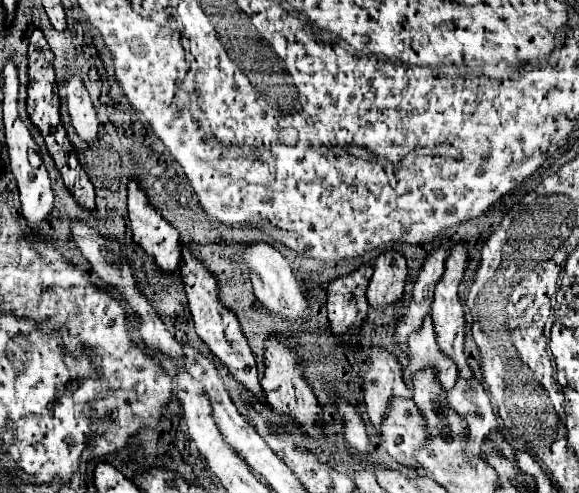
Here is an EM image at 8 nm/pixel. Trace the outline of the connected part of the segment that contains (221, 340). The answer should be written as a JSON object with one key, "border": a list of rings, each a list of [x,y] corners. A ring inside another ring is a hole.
{"border":[[[182,248],[182,282],[186,284],[186,296],[190,302],[190,312],[192,312],[194,324],[196,324],[196,332],[202,338],[202,342],[228,368],[230,376],[256,398],[258,404],[266,404],[264,390],[260,386],[260,378],[258,378],[258,370],[256,370],[256,360],[254,360],[254,354],[252,354],[242,330],[240,330],[238,318],[234,316],[234,312],[230,312],[228,308],[224,308],[220,304],[214,276],[208,272],[208,268],[200,260],[196,260],[188,252],[188,248]]]}

